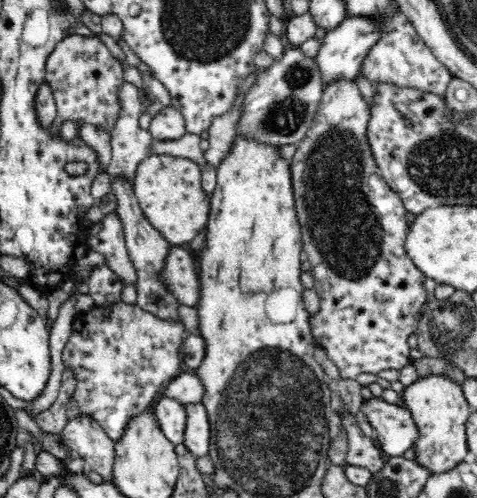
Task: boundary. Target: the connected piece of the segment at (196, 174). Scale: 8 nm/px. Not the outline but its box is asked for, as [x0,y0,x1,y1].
[133,154,211,246]

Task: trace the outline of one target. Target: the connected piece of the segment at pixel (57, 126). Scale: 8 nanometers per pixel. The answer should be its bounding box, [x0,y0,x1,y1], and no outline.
[45,34,124,137]

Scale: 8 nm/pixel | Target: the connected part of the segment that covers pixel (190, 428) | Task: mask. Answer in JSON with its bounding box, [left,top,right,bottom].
[184,404,210,457]

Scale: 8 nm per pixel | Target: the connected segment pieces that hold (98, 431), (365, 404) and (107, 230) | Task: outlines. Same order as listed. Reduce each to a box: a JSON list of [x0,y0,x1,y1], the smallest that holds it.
[[57,414,116,482],[359,397,418,457],[88,212,138,286]]

